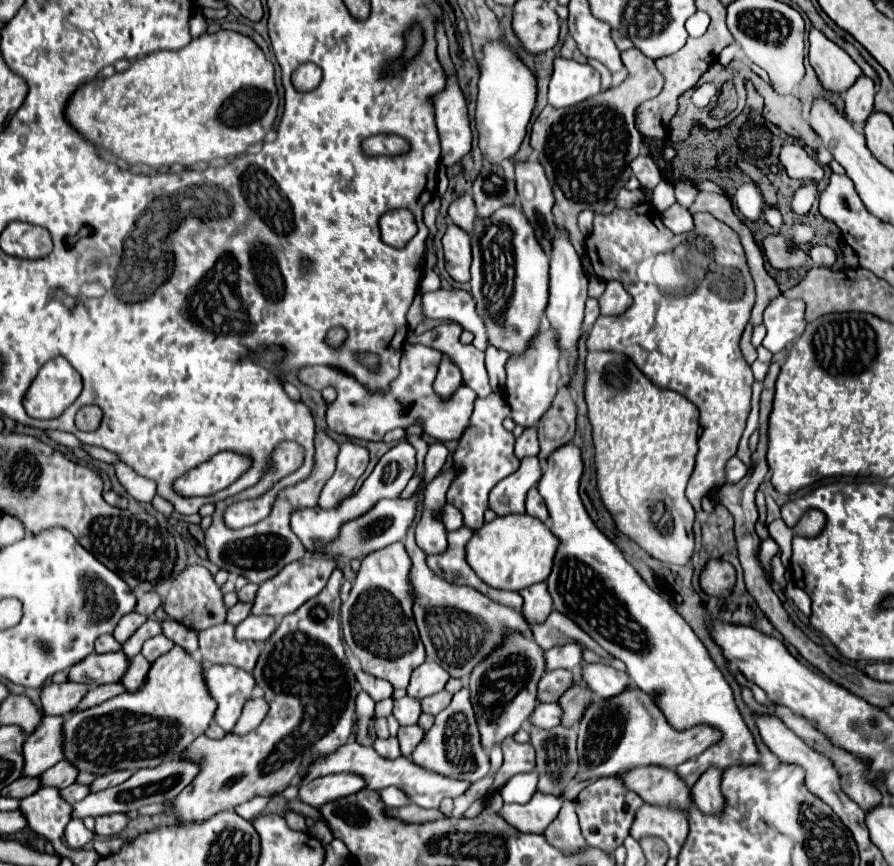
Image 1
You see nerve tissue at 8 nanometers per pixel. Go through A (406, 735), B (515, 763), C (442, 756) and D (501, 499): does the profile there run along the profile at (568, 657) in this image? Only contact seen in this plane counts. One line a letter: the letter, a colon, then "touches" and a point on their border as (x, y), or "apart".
A: apart
B: apart
C: apart
D: apart

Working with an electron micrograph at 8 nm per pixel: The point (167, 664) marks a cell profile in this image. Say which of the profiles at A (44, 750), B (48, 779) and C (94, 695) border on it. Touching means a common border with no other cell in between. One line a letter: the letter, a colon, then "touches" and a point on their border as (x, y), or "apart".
A: touches (63, 738)
B: touches (72, 763)
C: touches (103, 702)

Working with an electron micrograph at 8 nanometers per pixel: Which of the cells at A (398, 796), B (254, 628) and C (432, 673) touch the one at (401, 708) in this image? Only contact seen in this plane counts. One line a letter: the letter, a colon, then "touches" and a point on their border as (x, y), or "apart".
A: apart
B: apart
C: touches (414, 697)

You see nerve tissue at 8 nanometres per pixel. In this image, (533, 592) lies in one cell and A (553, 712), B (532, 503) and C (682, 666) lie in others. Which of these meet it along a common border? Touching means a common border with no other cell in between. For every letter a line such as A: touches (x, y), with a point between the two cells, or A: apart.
A: apart
B: apart
C: touches (550, 596)

